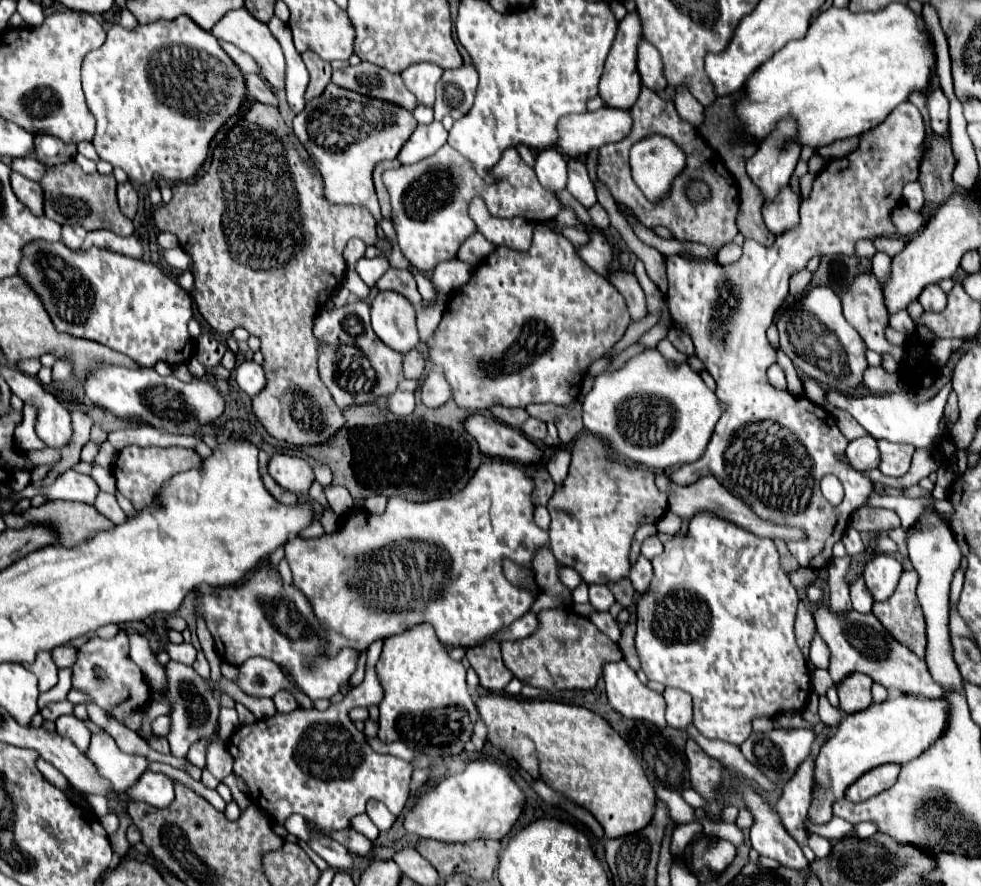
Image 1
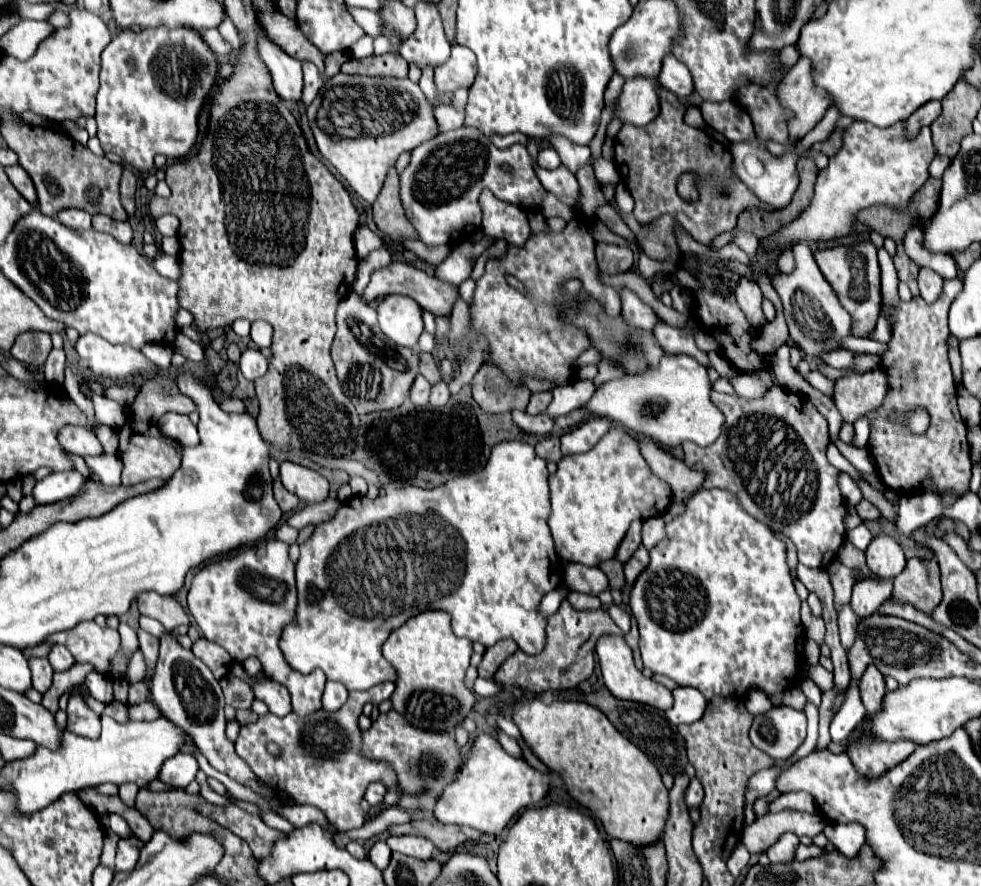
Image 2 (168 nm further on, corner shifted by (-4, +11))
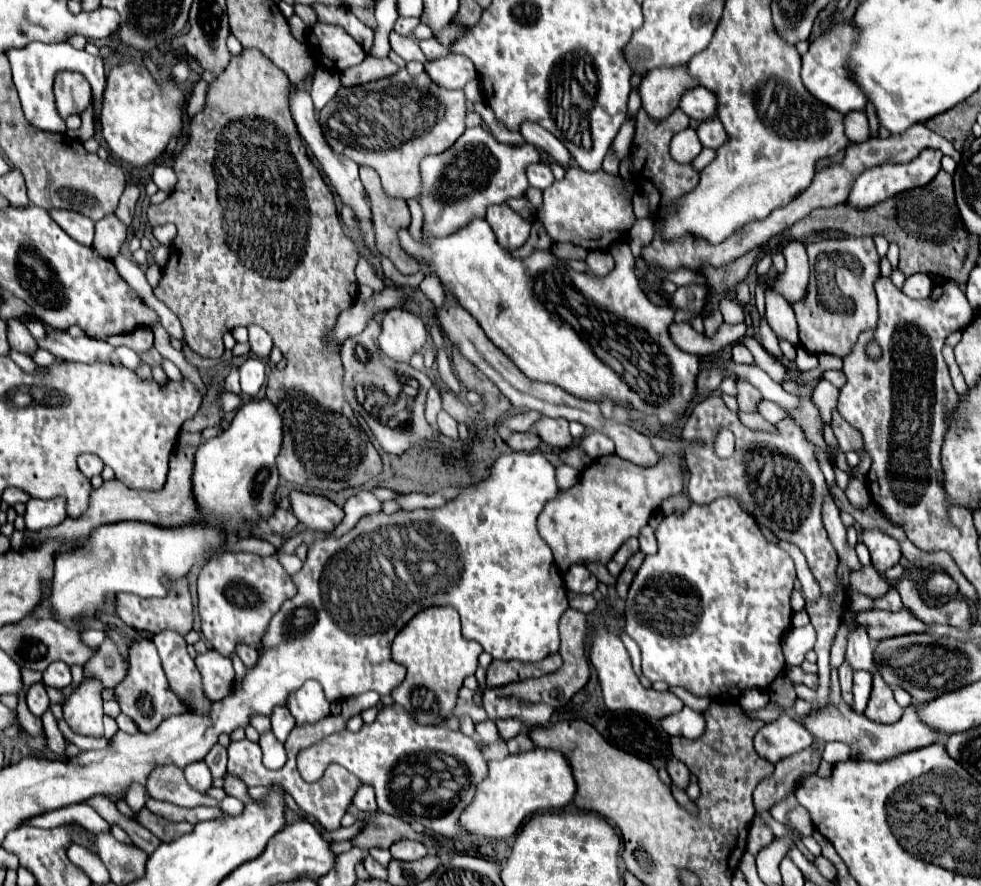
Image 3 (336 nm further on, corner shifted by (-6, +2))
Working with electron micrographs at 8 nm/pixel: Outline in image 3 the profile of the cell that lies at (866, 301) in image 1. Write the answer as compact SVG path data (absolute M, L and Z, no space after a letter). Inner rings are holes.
M850 237L808 245L808 259L812 269L808 297L804 303L794 305L802 347L810 353L832 353L844 357L852 351L862 331L876 327L878 305L874 283L880 277L880 257L872 237ZM836 289L840 295L834 295Z

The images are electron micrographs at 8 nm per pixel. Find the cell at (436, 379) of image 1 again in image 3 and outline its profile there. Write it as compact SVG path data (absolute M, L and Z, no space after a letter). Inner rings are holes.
M440 411L438 413L438 429L444 433L444 435L448 435L448 437L452 437L452 439L458 439L458 429L456 429L456 421L446 413L446 411Z

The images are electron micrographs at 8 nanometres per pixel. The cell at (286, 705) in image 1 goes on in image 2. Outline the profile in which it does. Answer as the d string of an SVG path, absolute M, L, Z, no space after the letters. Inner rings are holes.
M254 678L254 696L258 700L262 700L274 716L280 716L282 718L288 712L292 712L288 690L282 684L278 684L278 682L270 680L270 678L264 678L262 682L258 682Z

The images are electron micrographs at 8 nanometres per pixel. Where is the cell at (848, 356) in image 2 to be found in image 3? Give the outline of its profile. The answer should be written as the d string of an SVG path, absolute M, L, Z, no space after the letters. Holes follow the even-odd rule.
M798 347L796 366L800 371L810 371L810 369L818 367L818 357L814 353L808 353L804 347Z

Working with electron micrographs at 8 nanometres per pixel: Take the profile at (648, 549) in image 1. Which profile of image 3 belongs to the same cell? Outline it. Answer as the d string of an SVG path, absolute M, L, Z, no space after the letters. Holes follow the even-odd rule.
M646 525L646 527L640 531L638 539L640 539L640 551L642 551L642 553L654 555L654 553L658 551L658 547L656 547L656 535L654 535L654 529L652 529L652 527Z

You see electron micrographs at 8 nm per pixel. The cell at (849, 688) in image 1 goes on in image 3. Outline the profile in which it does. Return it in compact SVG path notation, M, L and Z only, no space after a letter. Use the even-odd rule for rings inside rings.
M874 673L872 693L870 693L870 701L864 715L876 723L896 723L902 717L902 713L904 709L894 701L892 689L886 685L886 681L878 673Z

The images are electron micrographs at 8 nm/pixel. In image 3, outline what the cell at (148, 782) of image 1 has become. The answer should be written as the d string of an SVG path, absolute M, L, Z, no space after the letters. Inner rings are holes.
M196 761L192 765L186 765L184 767L184 775L186 775L186 781L188 781L188 785L192 789L196 789L200 793L204 793L204 791L210 789L212 775L210 775L210 771L208 771L208 767L206 767L204 761Z

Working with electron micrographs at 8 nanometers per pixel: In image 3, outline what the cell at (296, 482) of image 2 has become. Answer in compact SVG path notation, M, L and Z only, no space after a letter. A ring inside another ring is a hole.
M292 491L290 505L298 521L314 531L332 531L344 517L344 511L324 495Z

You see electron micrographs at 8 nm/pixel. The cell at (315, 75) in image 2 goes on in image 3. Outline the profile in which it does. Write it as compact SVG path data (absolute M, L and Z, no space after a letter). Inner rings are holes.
M318 69L312 77L312 85L310 85L310 95L314 101L316 111L320 111L340 89L340 75L326 71L326 69Z

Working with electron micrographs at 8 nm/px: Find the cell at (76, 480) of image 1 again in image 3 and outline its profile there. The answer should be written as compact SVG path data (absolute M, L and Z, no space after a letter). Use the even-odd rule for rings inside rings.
M62 497L54 499L30 499L26 503L26 529L40 531L64 521L66 515L66 501Z

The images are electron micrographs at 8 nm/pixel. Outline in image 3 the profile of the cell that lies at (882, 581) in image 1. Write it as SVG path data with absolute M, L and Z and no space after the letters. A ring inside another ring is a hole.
M864 529L862 541L870 549L872 565L878 573L884 575L888 569L892 569L894 565L900 563L902 551L900 551L898 543L892 537L888 537L886 533L882 533L878 529Z

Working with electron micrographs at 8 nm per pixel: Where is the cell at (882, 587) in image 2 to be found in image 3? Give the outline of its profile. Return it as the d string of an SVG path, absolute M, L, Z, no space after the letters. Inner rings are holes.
M856 627L852 633L848 633L846 661L852 665L852 669L874 671L874 647L864 627Z

